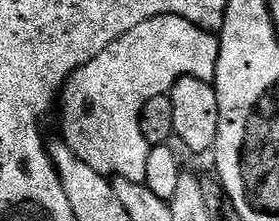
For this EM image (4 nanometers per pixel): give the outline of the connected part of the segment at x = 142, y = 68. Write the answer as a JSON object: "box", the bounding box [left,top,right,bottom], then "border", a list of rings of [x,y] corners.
{"box":[57,16,218,183],"border":[[[158,16],[149,22],[141,22],[141,26],[133,26],[129,34],[117,38],[113,46],[105,46],[105,50],[101,50],[93,62],[85,62],[85,66],[81,66],[67,79],[57,104],[57,112],[59,108],[59,116],[63,119],[62,143],[69,145],[73,154],[77,154],[85,166],[97,170],[97,174],[108,178],[120,176],[129,178],[129,182],[144,183],[152,150],[152,145],[145,142],[145,134],[141,134],[141,110],[145,102],[149,102],[149,98],[168,95],[182,76],[214,81],[218,57],[218,35],[198,28],[180,16]]]}

